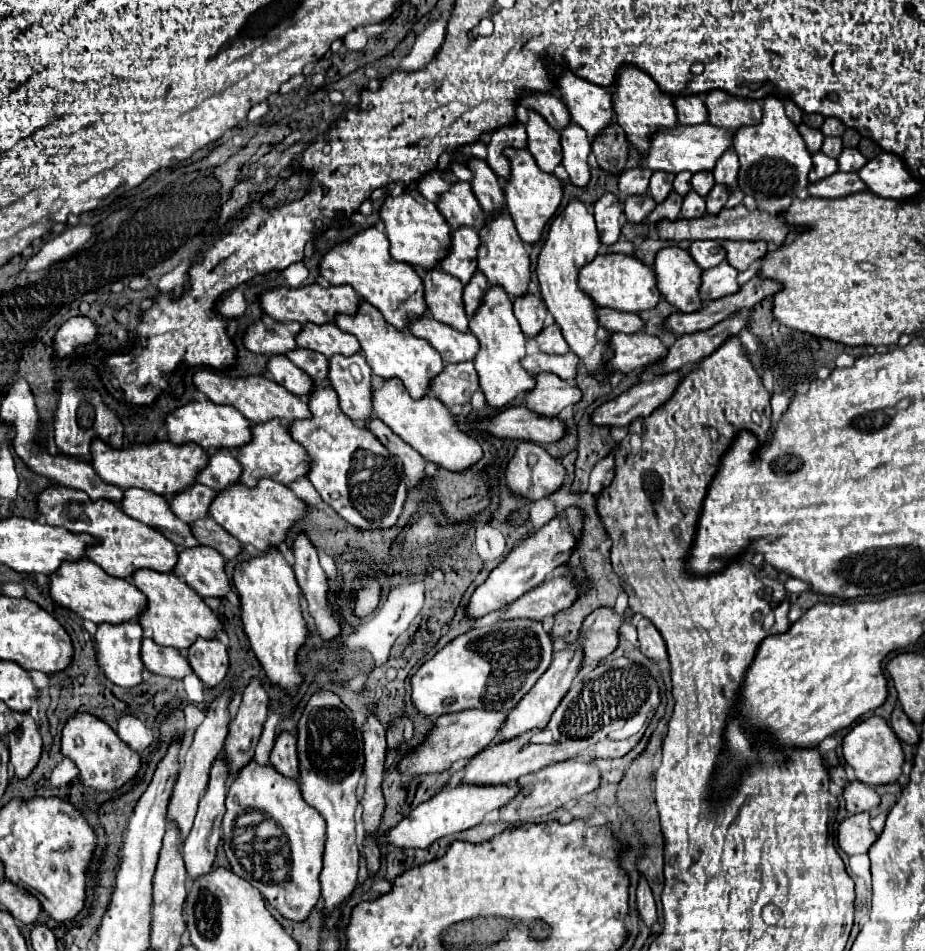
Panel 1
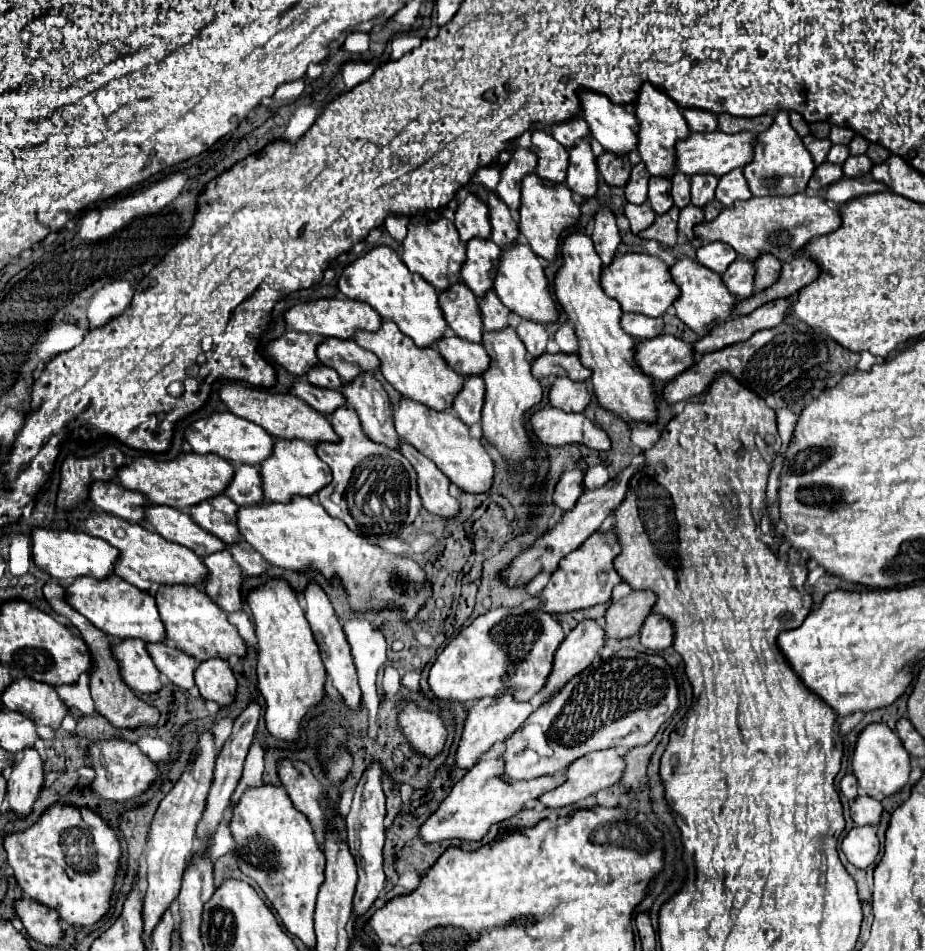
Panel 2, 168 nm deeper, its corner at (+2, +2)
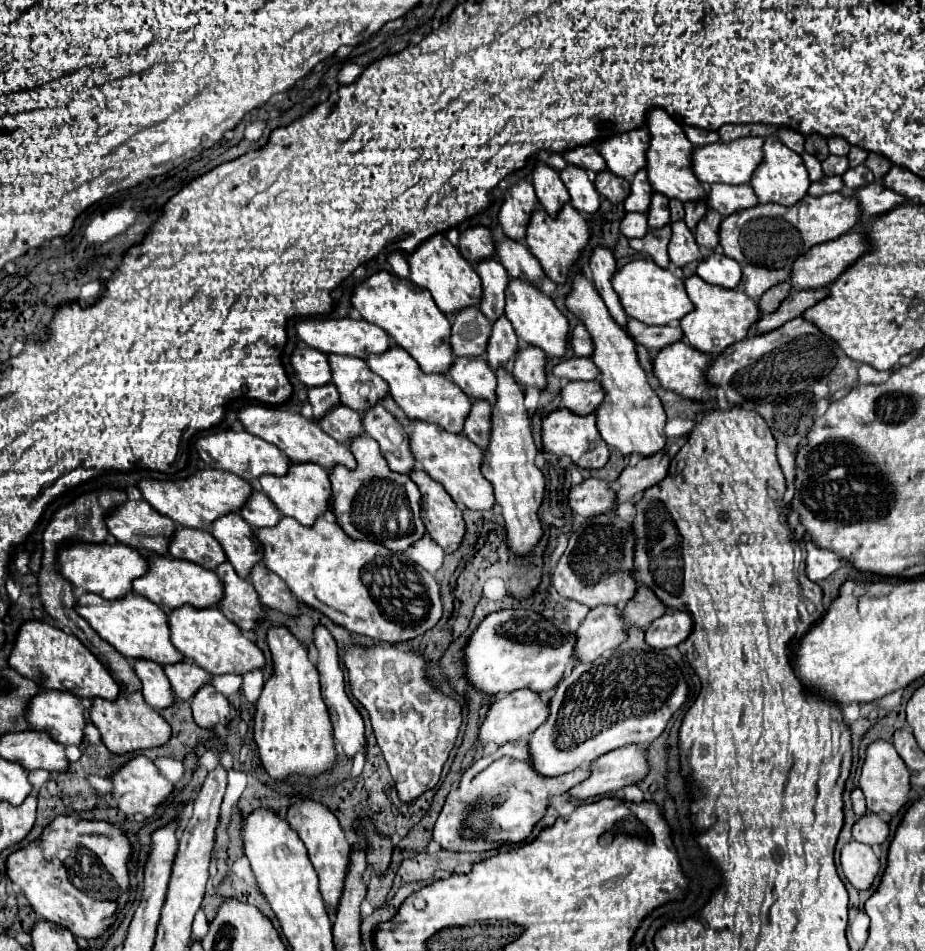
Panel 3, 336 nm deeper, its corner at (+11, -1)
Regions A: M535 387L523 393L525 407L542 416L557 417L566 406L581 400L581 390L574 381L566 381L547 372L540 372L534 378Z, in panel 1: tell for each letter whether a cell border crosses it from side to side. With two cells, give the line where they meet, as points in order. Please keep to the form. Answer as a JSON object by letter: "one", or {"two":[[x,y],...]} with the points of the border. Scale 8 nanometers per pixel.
{"A":"one"}

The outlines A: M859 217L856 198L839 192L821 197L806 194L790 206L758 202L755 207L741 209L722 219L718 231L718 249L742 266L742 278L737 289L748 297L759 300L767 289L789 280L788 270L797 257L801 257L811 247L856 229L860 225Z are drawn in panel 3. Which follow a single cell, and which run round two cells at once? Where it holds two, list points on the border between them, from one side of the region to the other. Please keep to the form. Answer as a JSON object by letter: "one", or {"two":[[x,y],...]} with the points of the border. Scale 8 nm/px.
{"A":{"two":[[742,266],[746,263],[767,268],[788,269]]}}

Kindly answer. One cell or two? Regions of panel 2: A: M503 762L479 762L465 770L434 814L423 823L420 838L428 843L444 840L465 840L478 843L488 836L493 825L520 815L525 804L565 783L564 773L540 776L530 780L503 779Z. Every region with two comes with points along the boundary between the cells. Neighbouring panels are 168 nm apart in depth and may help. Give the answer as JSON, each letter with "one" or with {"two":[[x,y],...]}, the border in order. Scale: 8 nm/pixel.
{"A":"one"}

